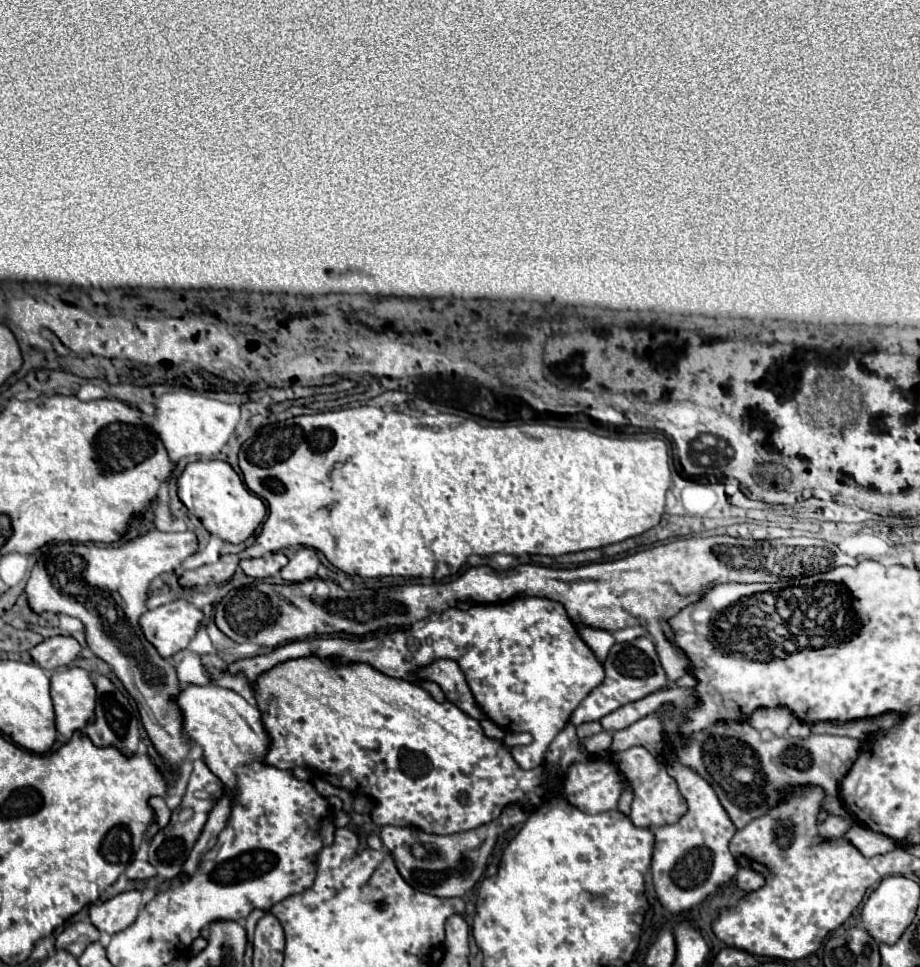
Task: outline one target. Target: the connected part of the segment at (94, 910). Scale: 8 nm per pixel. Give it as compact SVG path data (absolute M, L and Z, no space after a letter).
M125 891L105 903L91 905L89 917L91 917L91 923L99 931L113 935L135 923L141 905L143 905L143 901L141 901L139 891Z

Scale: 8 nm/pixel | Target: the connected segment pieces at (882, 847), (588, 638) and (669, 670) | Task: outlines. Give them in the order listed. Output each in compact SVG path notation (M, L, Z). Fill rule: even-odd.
M861 825L849 827L849 831L845 833L845 839L865 857L887 853L887 851L893 851L897 847L897 843L893 839L889 839L887 835L869 831L867 827L861 827Z
M579 627L579 635L581 635L581 639L585 639L585 643L591 647L591 651L597 655L599 661L605 661L609 649L615 643L611 633L601 631L601 629L593 629L593 627Z
M655 637L655 645L657 645L657 653L659 653L661 665L669 677L669 681L677 681L679 677L683 677L689 667L685 651L681 651L679 647L675 649L675 643L671 645L671 641L667 637Z

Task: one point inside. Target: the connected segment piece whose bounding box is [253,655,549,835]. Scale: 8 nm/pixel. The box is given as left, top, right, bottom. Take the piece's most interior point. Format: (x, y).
(427, 764)

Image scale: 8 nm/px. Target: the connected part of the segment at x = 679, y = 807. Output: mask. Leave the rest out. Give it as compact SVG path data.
M631 747L623 753L617 753L617 763L633 789L633 805L631 805L629 819L635 827L653 829L661 825L671 825L671 823L677 823L681 815L685 815L687 803L677 787L677 781L669 777L665 765L661 765L647 749Z

